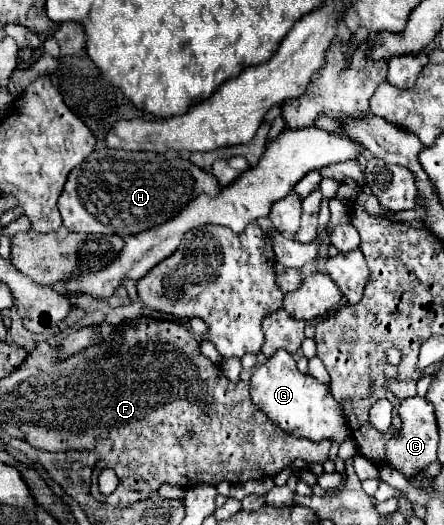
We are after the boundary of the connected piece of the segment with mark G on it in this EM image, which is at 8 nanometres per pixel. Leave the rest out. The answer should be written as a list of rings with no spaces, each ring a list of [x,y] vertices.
[[[285,349],[273,353],[271,359],[257,365],[251,375],[251,403],[259,407],[271,421],[275,421],[287,433],[295,437],[307,437],[309,441],[337,441],[343,443],[349,439],[349,427],[343,415],[343,409],[333,399],[327,385],[313,379],[309,373],[301,373],[295,365],[295,359]]]

